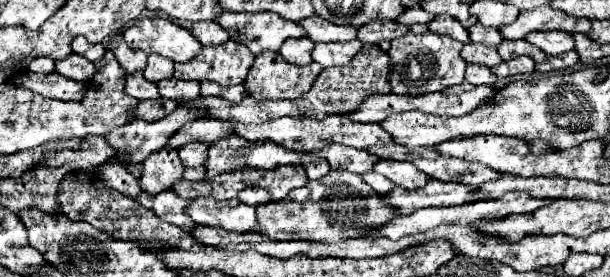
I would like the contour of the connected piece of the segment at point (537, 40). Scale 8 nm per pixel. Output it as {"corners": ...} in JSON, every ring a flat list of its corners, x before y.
{"corners":[[532,32,526,34,524,40,544,50,548,56,560,56,574,48,574,38,568,32]]}

